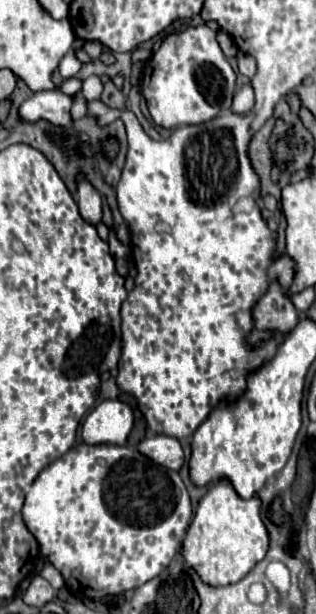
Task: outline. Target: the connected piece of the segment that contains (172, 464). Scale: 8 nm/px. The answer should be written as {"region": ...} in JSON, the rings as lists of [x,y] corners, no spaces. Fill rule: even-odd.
{"region":[[[157,435],[151,439],[143,439],[139,443],[139,451],[153,459],[155,463],[169,467],[173,471],[179,471],[185,465],[185,455],[183,447],[175,437],[169,435]]]}

